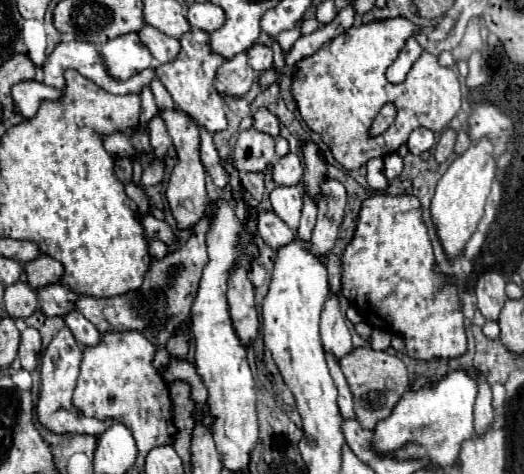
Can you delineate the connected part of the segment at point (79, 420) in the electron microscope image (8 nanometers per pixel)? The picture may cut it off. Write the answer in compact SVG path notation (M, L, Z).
M63 327L53 341L49 343L49 347L43 353L41 359L41 395L39 395L39 403L37 403L37 415L39 421L55 431L55 433L87 433L87 435L101 435L105 429L109 429L109 425L113 425L115 421L109 419L95 419L95 417L85 417L75 405L73 405L73 389L77 383L77 375L79 375L79 367L81 367L81 359L83 359L83 345L73 337L73 333L69 331L69 327Z

